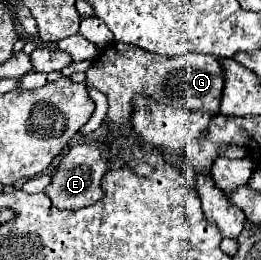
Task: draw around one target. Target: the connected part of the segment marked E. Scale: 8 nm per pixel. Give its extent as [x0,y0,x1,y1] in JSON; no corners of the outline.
[44,142,108,210]

